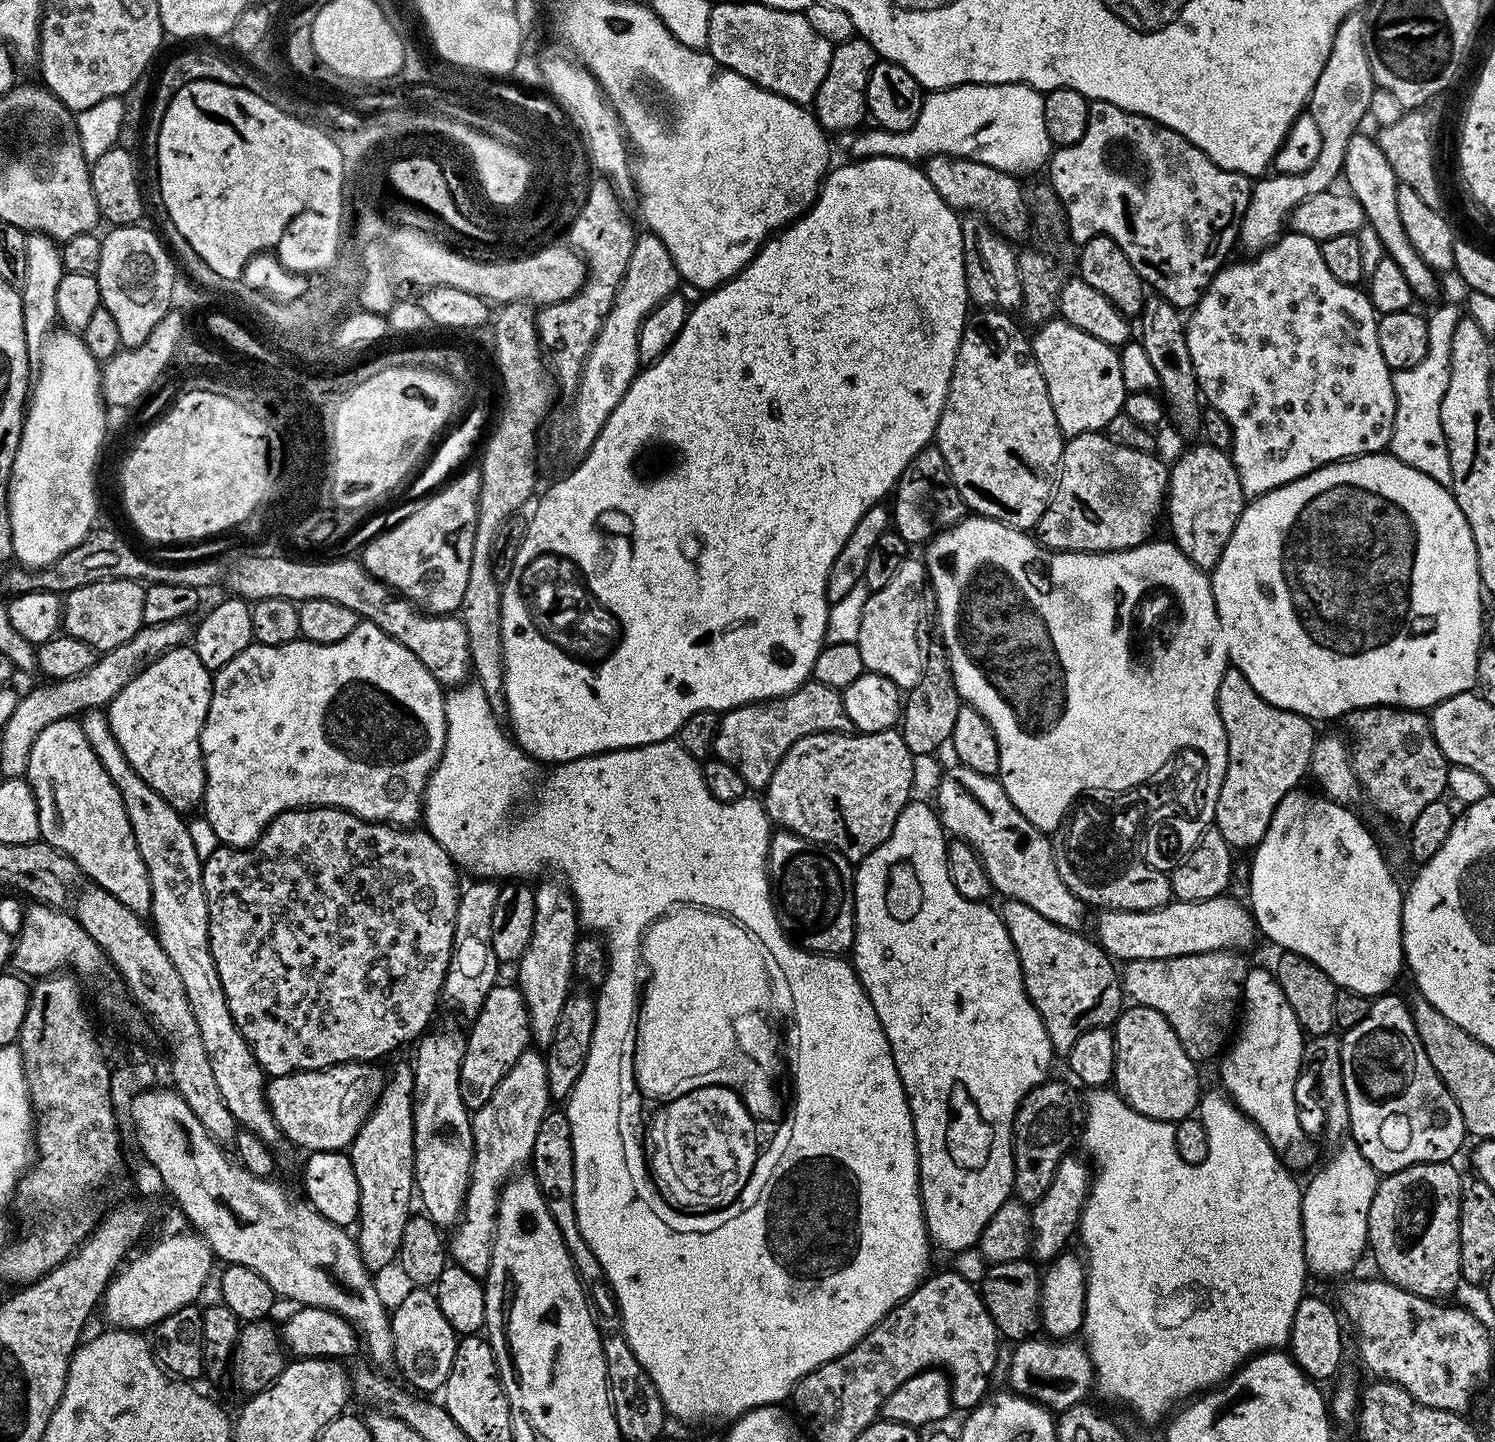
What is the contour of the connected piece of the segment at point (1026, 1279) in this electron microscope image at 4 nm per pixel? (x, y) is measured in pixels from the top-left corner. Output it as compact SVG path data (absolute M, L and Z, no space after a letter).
M1028 1258L1014 1262L988 1264L985 1269L984 1277L978 1280L978 1291L997 1332L1005 1341L1019 1342L1033 1339L1041 1331L1041 1269Z

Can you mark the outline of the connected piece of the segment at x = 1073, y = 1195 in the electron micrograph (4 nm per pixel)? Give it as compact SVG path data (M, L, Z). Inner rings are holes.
M1069 1154L1058 1162L1054 1170L1054 1178L1050 1178L1050 1186L1046 1186L1046 1194L1031 1205L1032 1213L1032 1246L1030 1256L1033 1261L1047 1266L1069 1247L1068 1239L1077 1235L1080 1227L1080 1215L1084 1213L1084 1203L1092 1183L1093 1173L1090 1164L1083 1155Z

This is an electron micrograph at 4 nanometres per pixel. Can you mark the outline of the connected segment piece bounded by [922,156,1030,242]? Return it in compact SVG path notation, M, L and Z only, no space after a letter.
M929 156L923 165L925 178L938 190L938 194L953 210L968 208L969 213L982 217L990 227L996 229L1009 241L1029 231L1030 216L1026 211L1026 192L1020 189L1015 175L979 164L977 160L965 160L963 156Z

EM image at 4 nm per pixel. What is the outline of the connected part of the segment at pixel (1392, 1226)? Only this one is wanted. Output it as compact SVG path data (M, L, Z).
M1455 1163L1415 1164L1397 1172L1387 1173L1379 1181L1370 1202L1368 1241L1370 1256L1380 1267L1379 1275L1389 1284L1397 1284L1408 1292L1429 1298L1448 1298L1456 1287L1461 1287L1460 1275L1460 1178Z

